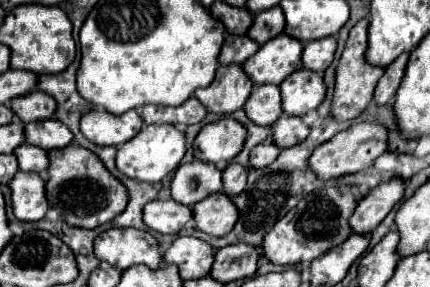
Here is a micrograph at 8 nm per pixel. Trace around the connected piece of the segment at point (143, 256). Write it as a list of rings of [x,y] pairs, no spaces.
[[[139,229],[103,231],[95,239],[95,255],[121,271],[133,265],[147,265],[157,269],[163,263],[159,241],[149,231]]]

